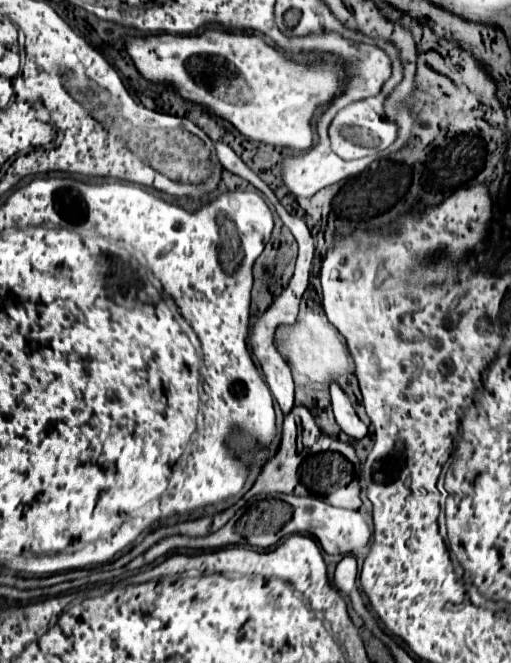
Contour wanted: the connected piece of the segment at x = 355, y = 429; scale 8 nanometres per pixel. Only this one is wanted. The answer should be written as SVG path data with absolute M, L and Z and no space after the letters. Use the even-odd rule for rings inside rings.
M331 382L331 402L333 402L333 412L335 412L335 420L341 426L341 430L359 440L367 434L367 426L359 420L349 396L343 392L343 388L337 382Z

